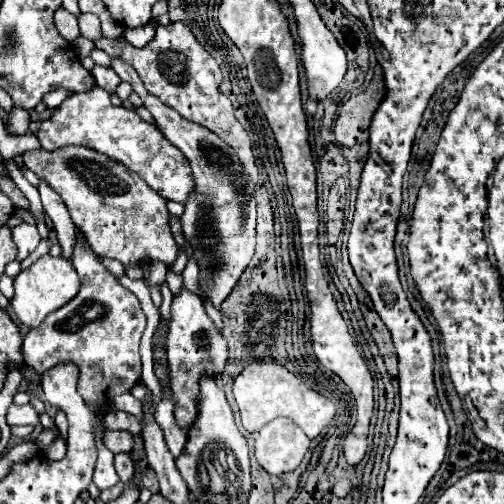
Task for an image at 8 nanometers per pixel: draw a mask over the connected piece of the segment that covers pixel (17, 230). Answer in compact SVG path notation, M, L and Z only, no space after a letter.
M20 223L20 225L12 227L12 239L18 245L18 257L16 257L18 261L24 261L40 243L38 229L28 223Z

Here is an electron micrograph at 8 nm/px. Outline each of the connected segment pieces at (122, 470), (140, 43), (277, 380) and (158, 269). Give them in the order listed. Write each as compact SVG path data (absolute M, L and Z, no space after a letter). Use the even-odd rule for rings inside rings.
M118 453L118 455L114 457L114 467L116 467L116 473L118 473L118 477L120 477L120 481L122 481L124 485L132 479L132 475L134 475L134 471L136 471L134 461L132 461L132 457L130 457L128 453Z
M144 25L140 29L124 29L124 37L134 47L144 47L154 37L154 29L150 25Z
M270 361L250 363L234 381L234 399L240 409L240 419L246 431L258 431L276 417L290 417L310 439L314 439L334 417L334 403L314 389L306 387L300 377L290 373L284 365Z
M152 263L146 283L154 285L154 287L162 287L162 283L166 281L166 273L168 273L168 267L164 263Z

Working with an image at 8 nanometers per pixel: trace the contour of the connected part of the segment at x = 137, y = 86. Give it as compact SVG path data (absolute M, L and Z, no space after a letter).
M112 57L112 67L122 81L128 81L132 85L132 89L140 95L144 107L152 113L164 137L172 145L176 145L192 165L196 191L186 203L186 211L182 213L180 221L182 221L182 231L186 239L192 243L194 257L200 265L202 291L216 307L220 307L220 303L228 297L232 287L238 283L242 271L248 267L254 255L254 247L256 247L254 183L244 173L244 167L238 161L236 153L232 151L232 147L228 147L218 135L214 135L202 125L196 125L180 117L160 99L150 95L144 89L142 81L138 79L138 73L130 65L122 63L122 59Z

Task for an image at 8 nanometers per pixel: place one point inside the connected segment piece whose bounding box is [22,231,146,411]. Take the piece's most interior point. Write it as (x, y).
(99, 330)

